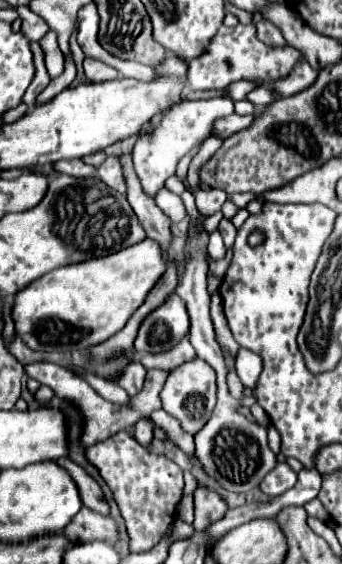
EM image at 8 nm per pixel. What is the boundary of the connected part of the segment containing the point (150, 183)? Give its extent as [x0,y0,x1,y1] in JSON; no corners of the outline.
[132,97,234,197]

